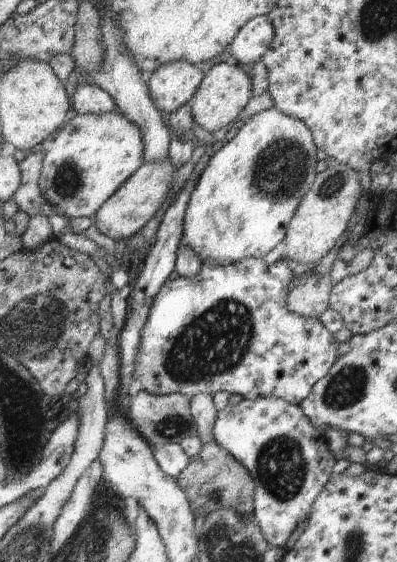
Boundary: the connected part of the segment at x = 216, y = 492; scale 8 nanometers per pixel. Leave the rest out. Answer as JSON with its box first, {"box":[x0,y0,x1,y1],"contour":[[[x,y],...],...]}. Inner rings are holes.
{"box":[175,441,256,519],"contour":[[[214,441],[205,443],[200,453],[190,458],[189,464],[175,481],[190,500],[195,518],[200,515],[206,517],[220,508],[233,509],[245,519],[254,518],[253,495],[256,482],[243,464]]]}

